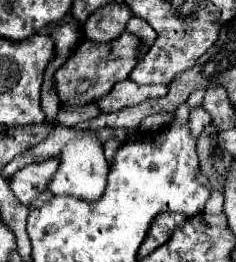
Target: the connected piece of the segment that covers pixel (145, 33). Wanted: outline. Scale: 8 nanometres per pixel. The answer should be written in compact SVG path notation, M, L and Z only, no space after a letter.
M132 17L132 19L128 21L128 27L126 27L126 29L142 39L142 43L144 43L142 55L144 55L144 53L148 51L148 47L150 47L150 45L154 43L154 39L156 39L156 33L152 31L152 27L150 27L144 19L140 19L140 17Z

